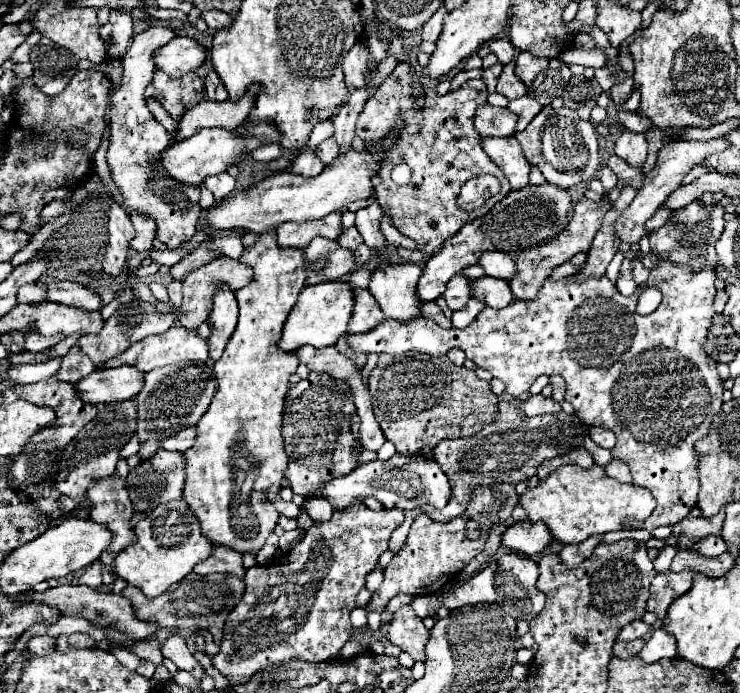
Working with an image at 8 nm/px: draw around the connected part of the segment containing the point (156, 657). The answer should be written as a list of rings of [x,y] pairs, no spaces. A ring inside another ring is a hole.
[[[136,642],[130,650],[136,652],[140,658],[152,662],[154,666],[160,666],[160,664],[164,662],[164,658],[162,658],[162,654],[160,654],[160,650],[158,650],[158,644],[160,644],[160,642]]]

